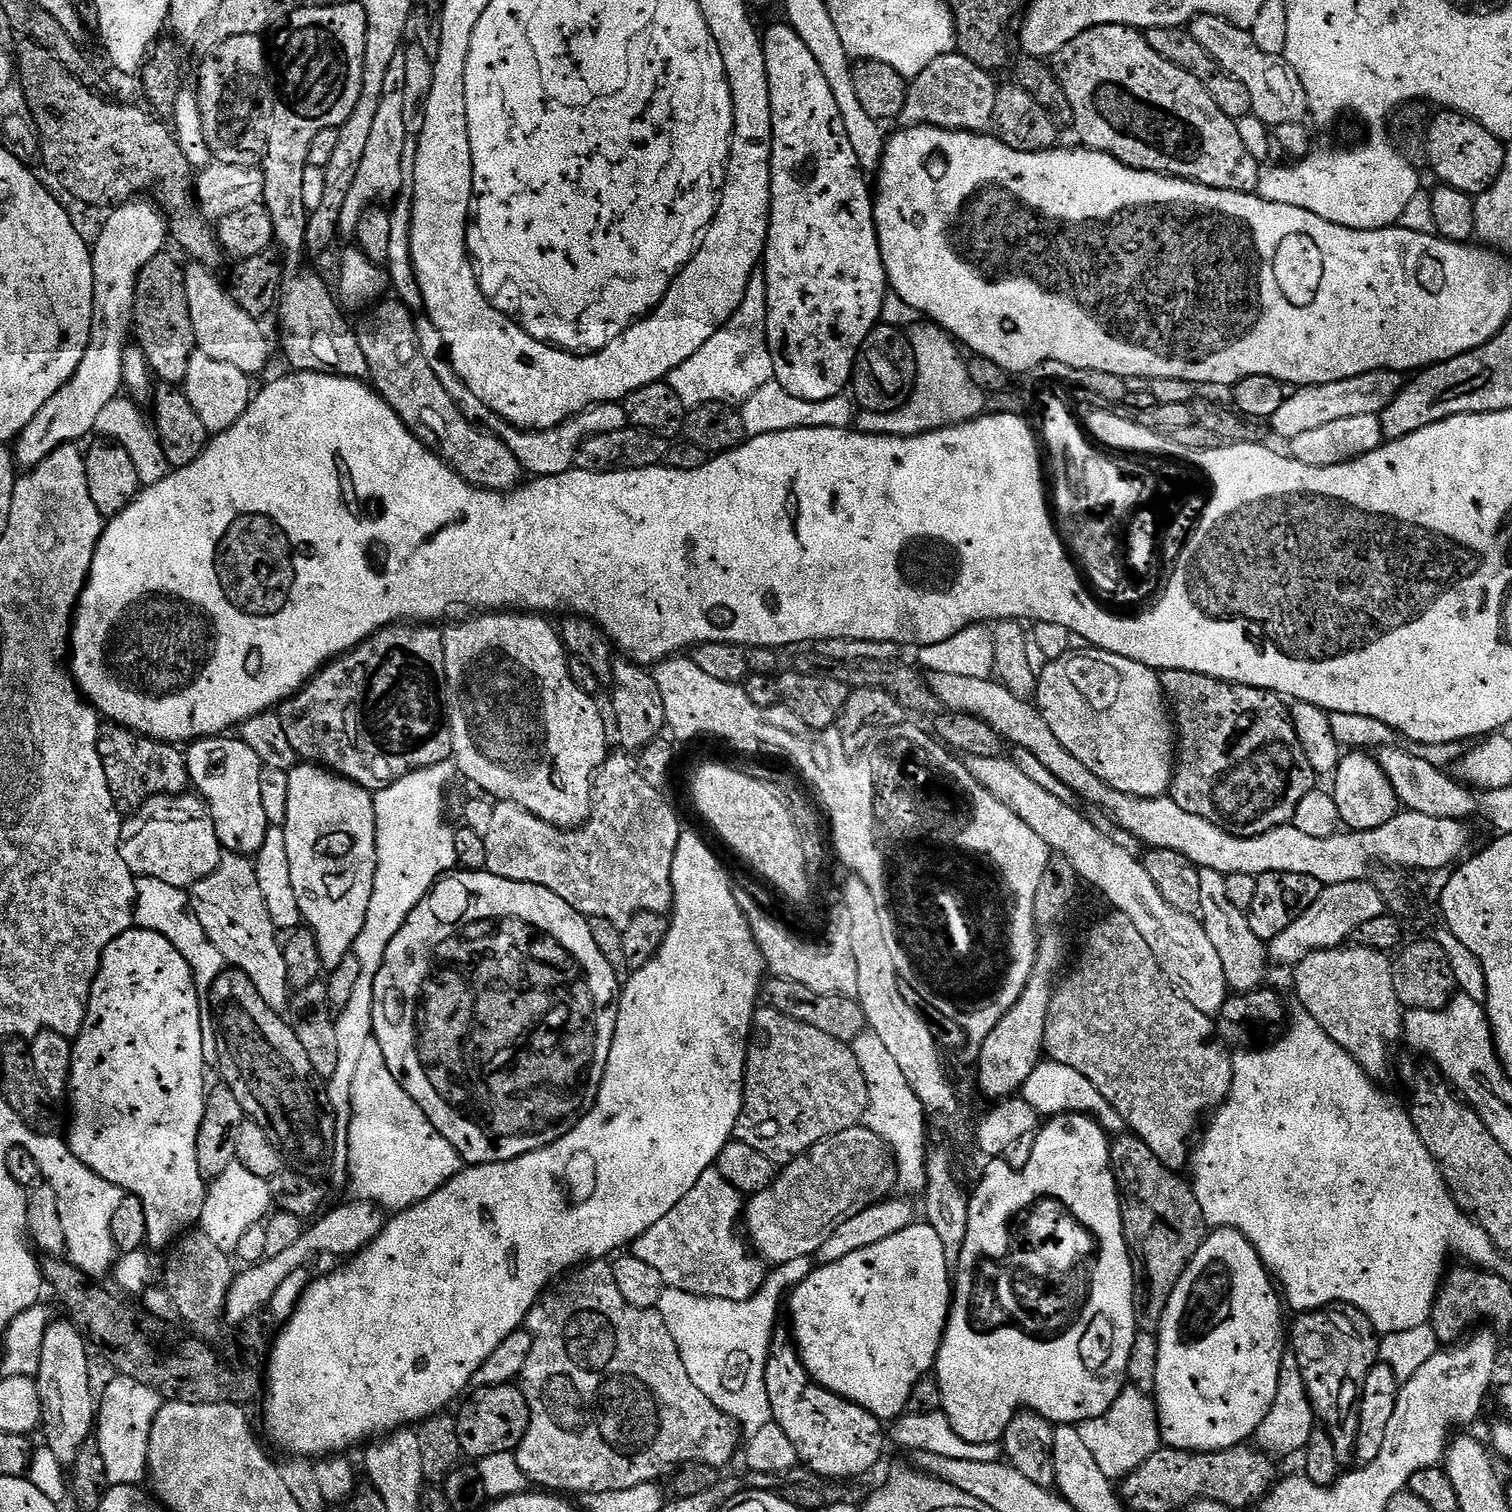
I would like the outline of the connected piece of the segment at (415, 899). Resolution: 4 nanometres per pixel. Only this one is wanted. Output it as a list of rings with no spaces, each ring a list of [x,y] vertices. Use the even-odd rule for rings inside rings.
[[[447,760],[438,766],[430,766],[429,768],[406,774],[398,782],[386,786],[372,797],[374,814],[376,815],[376,877],[374,878],[374,891],[370,894],[370,910],[366,914],[366,922],[362,926],[362,934],[358,934],[354,949],[358,962],[362,962],[362,974],[358,977],[358,983],[356,989],[354,989],[354,998],[350,998],[349,1004],[345,1008],[339,1009],[336,1016],[338,1067],[334,1069],[334,1074],[326,1082],[326,1087],[328,1097],[333,1106],[348,1104],[352,1100],[352,1121],[348,1124],[348,1184],[352,1187],[352,1196],[357,1200],[370,1200],[373,1204],[378,1204],[385,1210],[403,1210],[414,1207],[418,1202],[430,1198],[430,1194],[434,1194],[434,1190],[438,1190],[446,1182],[450,1182],[450,1178],[458,1175],[462,1167],[460,1155],[454,1150],[454,1146],[450,1146],[450,1142],[446,1142],[446,1138],[442,1138],[442,1134],[438,1134],[438,1130],[430,1122],[430,1118],[426,1118],[424,1111],[416,1105],[414,1098],[410,1098],[410,1094],[406,1094],[404,1086],[396,1081],[394,1074],[390,1074],[390,1070],[386,1066],[386,1058],[382,1058],[382,1046],[378,1046],[378,1042],[372,1035],[374,978],[378,978],[378,970],[382,970],[382,962],[386,958],[386,946],[390,946],[390,942],[394,942],[394,934],[398,934],[398,930],[402,930],[402,926],[406,922],[408,915],[414,910],[414,906],[418,906],[418,902],[422,902],[422,898],[436,885],[437,880],[442,876],[449,875],[457,867],[454,842],[452,841],[454,828],[453,825],[444,824],[444,791],[447,790],[448,783],[454,778],[457,779],[457,776],[455,763],[452,760]]]

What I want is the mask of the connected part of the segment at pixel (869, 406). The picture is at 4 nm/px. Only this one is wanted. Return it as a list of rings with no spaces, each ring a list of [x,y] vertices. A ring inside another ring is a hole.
[[[885,323],[873,328],[872,333],[864,340],[863,351],[856,357],[856,370],[850,381],[851,391],[856,391],[855,403],[866,412],[893,412],[908,401],[915,385],[916,359],[907,335],[901,329],[892,328]]]

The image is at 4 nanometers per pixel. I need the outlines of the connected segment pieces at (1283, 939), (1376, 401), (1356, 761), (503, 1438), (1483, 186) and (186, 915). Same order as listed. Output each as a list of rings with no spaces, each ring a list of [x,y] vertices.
[[[1367,879],[1354,882],[1338,882],[1326,884],[1321,887],[1318,894],[1318,902],[1302,914],[1278,938],[1274,938],[1267,945],[1268,955],[1273,961],[1280,964],[1295,966],[1305,960],[1311,952],[1321,952],[1324,948],[1338,948],[1345,943],[1347,938],[1355,937],[1358,926],[1362,922],[1374,922],[1374,918],[1385,915],[1386,909],[1383,898],[1372,882]]]
[[[1383,368],[1370,374],[1358,374],[1354,378],[1346,378],[1338,382],[1325,384],[1306,384],[1295,389],[1293,394],[1285,395],[1280,409],[1272,415],[1270,428],[1284,439],[1291,442],[1298,434],[1306,434],[1306,430],[1315,430],[1327,426],[1330,422],[1339,422],[1341,418],[1358,418],[1362,414],[1379,416],[1398,394],[1404,391],[1405,377],[1399,372]]]
[[[1352,750],[1341,755],[1340,764],[1331,781],[1333,784],[1330,785],[1330,791],[1336,800],[1341,821],[1349,829],[1358,832],[1365,832],[1390,822],[1390,818],[1394,818],[1398,811],[1396,791],[1390,778],[1385,774],[1379,759],[1372,757],[1371,760],[1368,756],[1371,755],[1364,750]]]
[[[515,1383],[475,1389],[459,1408],[460,1414],[455,1417],[458,1441],[463,1455],[468,1458],[473,1456],[473,1461],[478,1462],[490,1454],[515,1453],[522,1438],[526,1438],[526,1430],[530,1426],[530,1406],[524,1397],[523,1387]]]
[[[1444,110],[1431,117],[1428,125],[1428,160],[1441,185],[1462,190],[1473,198],[1490,188],[1504,169],[1505,145],[1486,126],[1455,110]]]
[[[139,877],[136,881],[136,906],[134,909],[135,927],[145,928],[151,932],[162,934],[182,958],[190,966],[194,974],[196,989],[201,998],[207,997],[212,991],[214,982],[218,974],[222,974],[226,967],[224,955],[210,942],[206,932],[202,930],[202,925],[195,917],[191,906],[191,898],[185,889],[178,886],[170,886],[166,882],[158,882],[158,878]]]

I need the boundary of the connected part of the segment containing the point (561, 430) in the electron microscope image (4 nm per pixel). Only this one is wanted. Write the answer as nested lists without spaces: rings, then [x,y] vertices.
[[[417,315],[415,321],[422,354],[426,358],[426,362],[430,362],[430,370],[434,370],[438,382],[442,382],[442,387],[446,389],[446,394],[450,394],[450,398],[454,398],[454,406],[458,406],[458,410],[462,410],[462,414],[471,424],[483,428],[485,432],[506,442],[506,446],[510,446],[510,454],[514,454],[514,458],[518,458],[521,469],[525,473],[532,472],[528,474],[533,477],[566,474],[575,465],[576,455],[582,442],[586,442],[598,434],[629,427],[623,403],[617,402],[615,404],[595,404],[593,408],[588,408],[585,412],[578,413],[577,416],[571,416],[557,428],[547,428],[544,432],[529,432],[515,428],[510,422],[506,422],[498,414],[494,414],[494,410],[490,410],[482,402],[478,402],[478,398],[474,398],[474,394],[470,394],[466,382],[462,382],[462,378],[458,378],[454,366],[448,361],[448,351],[442,342],[442,334],[438,334],[438,326],[434,326],[434,322],[430,322],[428,315]]]

